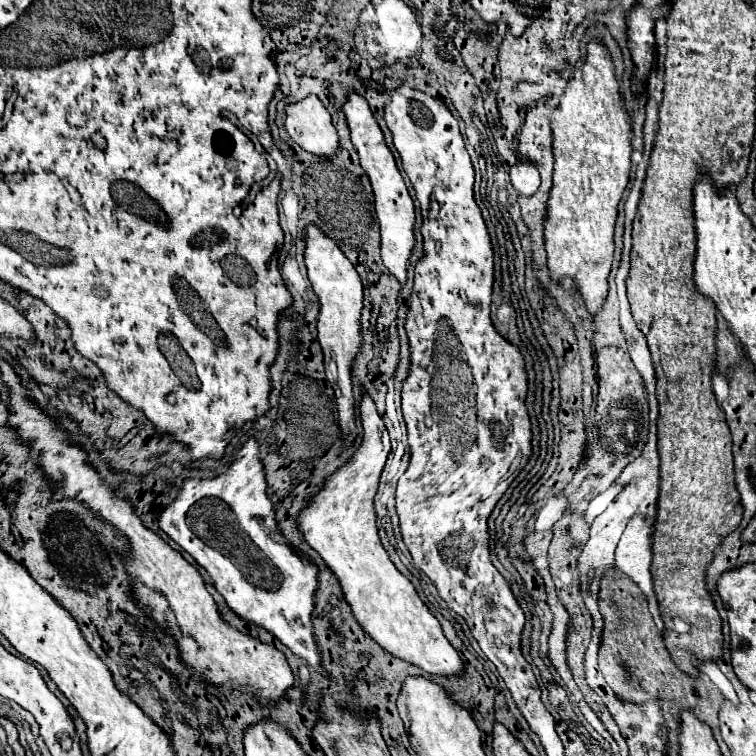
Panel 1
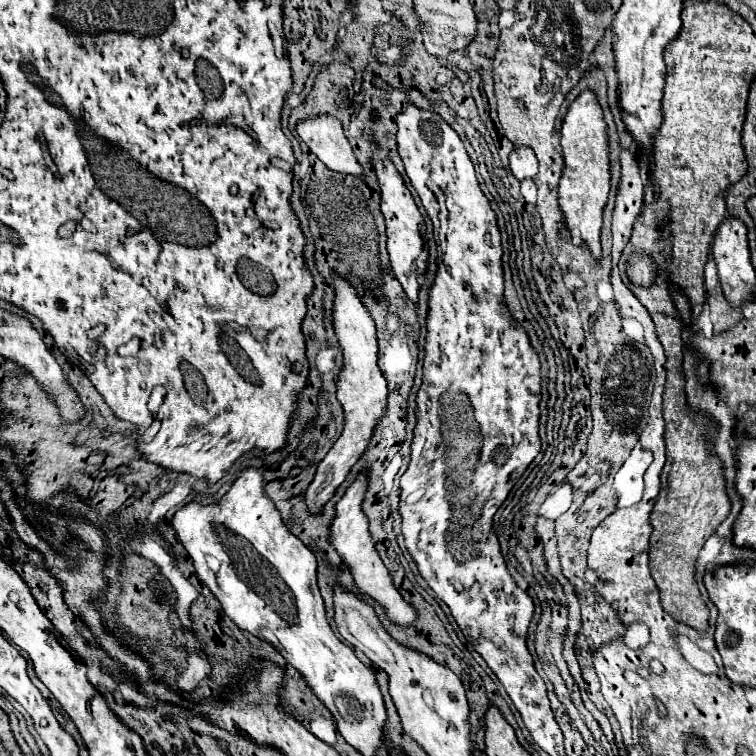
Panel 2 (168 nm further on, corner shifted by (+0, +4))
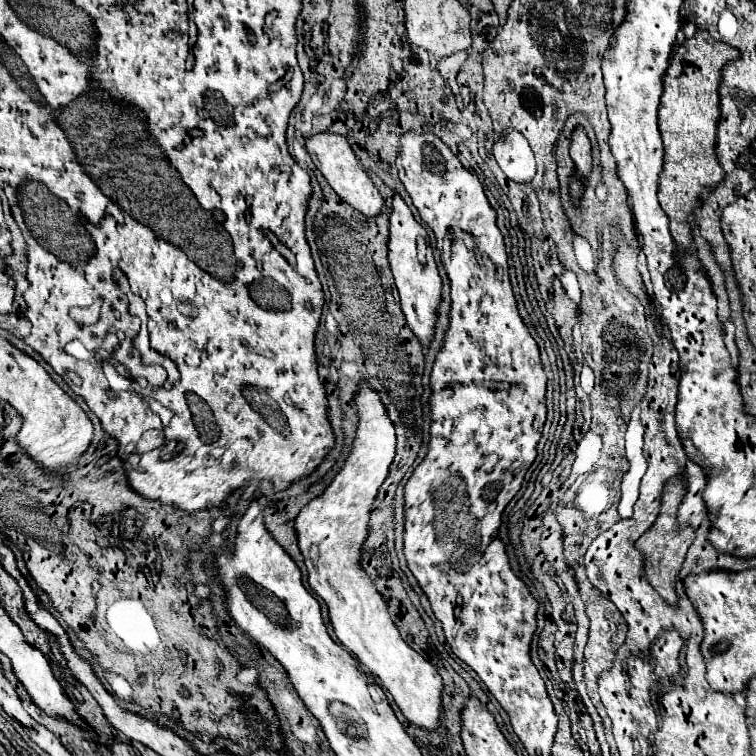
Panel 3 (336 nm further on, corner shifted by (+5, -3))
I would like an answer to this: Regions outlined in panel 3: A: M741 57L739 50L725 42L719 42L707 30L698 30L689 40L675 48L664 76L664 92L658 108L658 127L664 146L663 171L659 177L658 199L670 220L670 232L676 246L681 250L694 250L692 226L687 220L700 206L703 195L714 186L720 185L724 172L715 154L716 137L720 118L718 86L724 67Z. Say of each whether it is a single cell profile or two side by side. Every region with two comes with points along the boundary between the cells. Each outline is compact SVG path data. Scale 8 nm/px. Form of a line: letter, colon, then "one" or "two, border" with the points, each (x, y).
A: one

